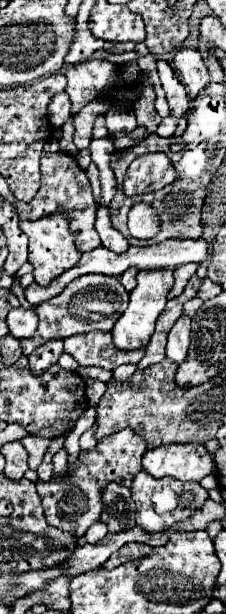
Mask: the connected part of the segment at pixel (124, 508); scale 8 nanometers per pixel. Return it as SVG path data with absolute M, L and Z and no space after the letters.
M111 482L103 488L101 500L105 510L99 520L107 524L109 532L123 532L135 526L135 502L131 500L129 488Z

